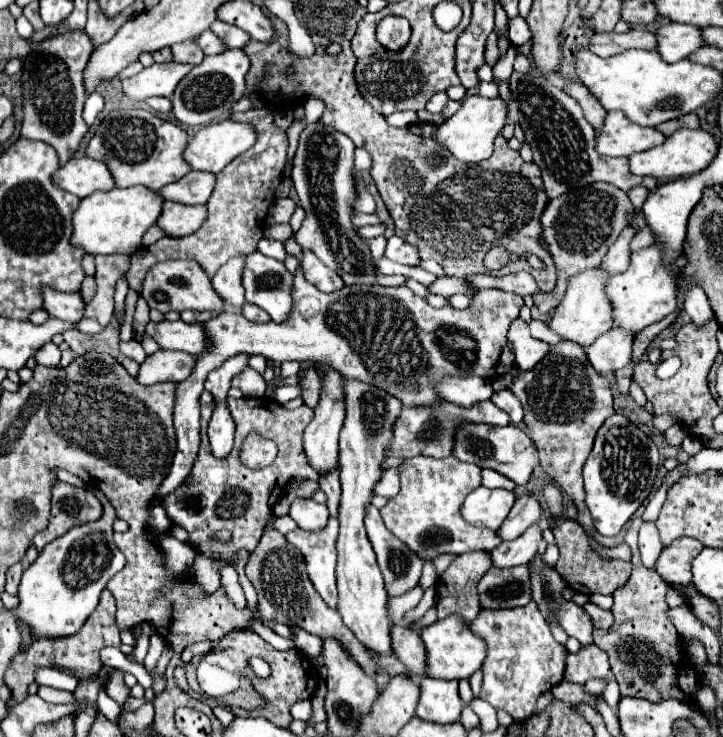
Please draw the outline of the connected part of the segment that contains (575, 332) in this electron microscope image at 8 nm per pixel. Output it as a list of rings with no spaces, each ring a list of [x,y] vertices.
[[[599,268],[573,274],[567,278],[567,290],[561,300],[561,304],[555,308],[553,318],[549,320],[549,328],[561,336],[561,340],[575,342],[583,348],[593,344],[603,332],[611,330],[611,304],[607,304],[607,294],[603,292],[607,276],[599,272]]]

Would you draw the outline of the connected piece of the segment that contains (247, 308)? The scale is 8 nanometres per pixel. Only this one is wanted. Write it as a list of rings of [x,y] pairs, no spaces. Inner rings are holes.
[[[245,304],[243,306],[243,316],[249,318],[249,320],[255,320],[255,322],[263,322],[263,320],[269,320],[267,312],[263,312],[259,306],[255,304]]]

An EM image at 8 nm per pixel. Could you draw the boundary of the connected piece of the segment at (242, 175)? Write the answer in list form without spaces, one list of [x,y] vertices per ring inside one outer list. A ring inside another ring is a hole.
[[[259,108],[249,112],[231,110],[229,118],[255,128],[257,134],[255,146],[239,154],[231,164],[227,164],[227,168],[223,168],[223,172],[215,174],[215,188],[211,198],[207,200],[207,218],[197,232],[183,238],[161,238],[153,246],[141,248],[131,256],[131,268],[127,272],[129,288],[137,290],[137,276],[145,276],[153,264],[163,260],[171,260],[171,258],[195,260],[207,272],[207,276],[213,278],[215,272],[229,258],[245,256],[257,250],[257,242],[263,238],[267,208],[275,200],[273,192],[283,176],[283,168],[287,160],[287,134],[285,130],[275,126],[269,108]]]

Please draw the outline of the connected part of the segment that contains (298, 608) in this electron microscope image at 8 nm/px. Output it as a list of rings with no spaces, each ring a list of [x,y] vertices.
[[[272,515],[265,525],[265,534],[259,542],[259,546],[255,548],[255,552],[249,556],[249,564],[247,564],[247,578],[253,582],[257,594],[259,594],[259,608],[257,608],[257,614],[265,616],[265,618],[271,618],[271,620],[277,620],[277,622],[283,622],[287,626],[301,626],[303,630],[315,634],[315,636],[321,636],[321,638],[337,638],[345,648],[347,652],[351,654],[351,658],[355,662],[361,664],[361,668],[373,676],[377,674],[379,670],[387,670],[387,674],[393,678],[393,676],[399,676],[399,674],[409,674],[403,664],[399,664],[399,660],[395,660],[395,656],[389,656],[389,654],[375,654],[371,652],[367,646],[363,646],[359,640],[355,640],[353,632],[343,624],[343,620],[339,620],[339,612],[329,608],[323,598],[315,592],[311,580],[307,580],[307,570],[305,570],[305,564],[303,564],[303,556],[299,556],[297,548],[291,548],[291,544],[287,544],[285,536],[281,532],[277,532],[272,527],[276,516]]]

